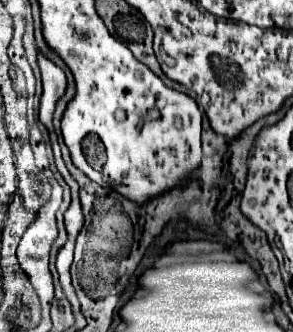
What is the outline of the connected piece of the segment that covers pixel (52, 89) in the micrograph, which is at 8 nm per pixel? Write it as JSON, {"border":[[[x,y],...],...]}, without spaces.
{"border":[[[38,52],[38,66],[42,72],[42,98],[40,110],[54,110],[56,100],[66,92],[66,76],[60,66],[48,60],[42,52]]]}

